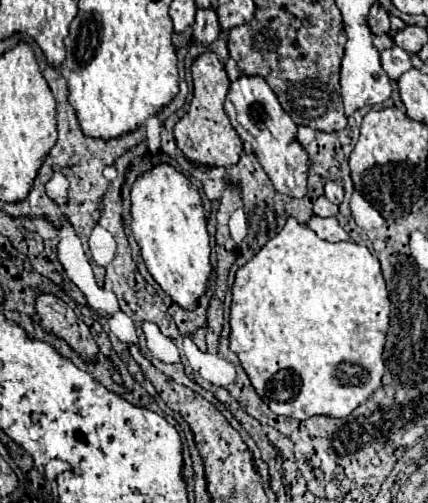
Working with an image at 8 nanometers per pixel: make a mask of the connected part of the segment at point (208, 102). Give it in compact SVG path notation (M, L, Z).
M204 52L192 62L190 72L194 82L194 96L190 100L188 112L174 126L176 144L186 158L192 158L200 164L214 164L214 166L236 164L242 152L242 140L232 128L222 106L228 92L228 82L230 82L224 70L224 64L218 60L214 52Z

